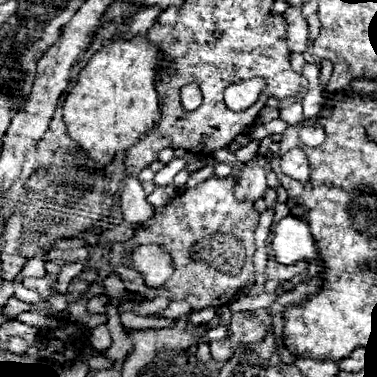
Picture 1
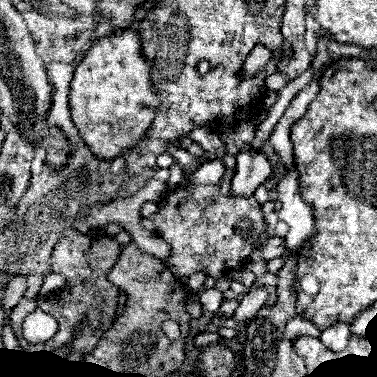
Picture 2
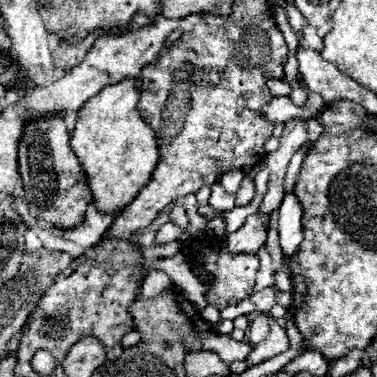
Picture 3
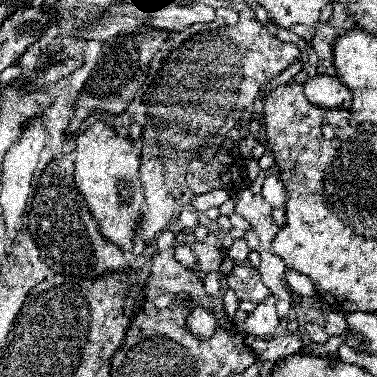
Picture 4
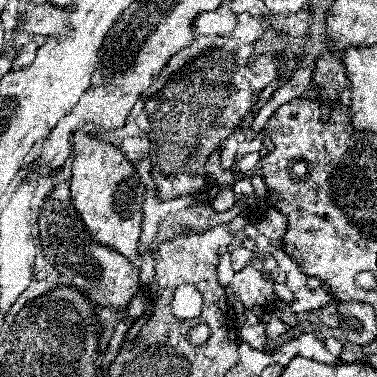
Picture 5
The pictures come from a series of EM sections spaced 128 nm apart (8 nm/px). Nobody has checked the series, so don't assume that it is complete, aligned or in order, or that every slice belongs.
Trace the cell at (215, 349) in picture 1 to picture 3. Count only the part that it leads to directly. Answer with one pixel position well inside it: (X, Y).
(260, 328)

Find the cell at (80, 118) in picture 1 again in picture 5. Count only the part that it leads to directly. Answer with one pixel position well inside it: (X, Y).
(107, 190)

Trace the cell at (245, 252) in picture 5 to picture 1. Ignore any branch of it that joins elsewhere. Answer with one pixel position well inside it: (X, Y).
(252, 184)

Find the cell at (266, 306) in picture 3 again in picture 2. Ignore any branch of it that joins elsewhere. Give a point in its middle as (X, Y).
(275, 248)

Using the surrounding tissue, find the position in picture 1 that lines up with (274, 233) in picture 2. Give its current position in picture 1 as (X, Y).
(262, 261)

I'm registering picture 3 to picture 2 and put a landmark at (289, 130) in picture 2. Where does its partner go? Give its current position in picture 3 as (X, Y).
(298, 170)

